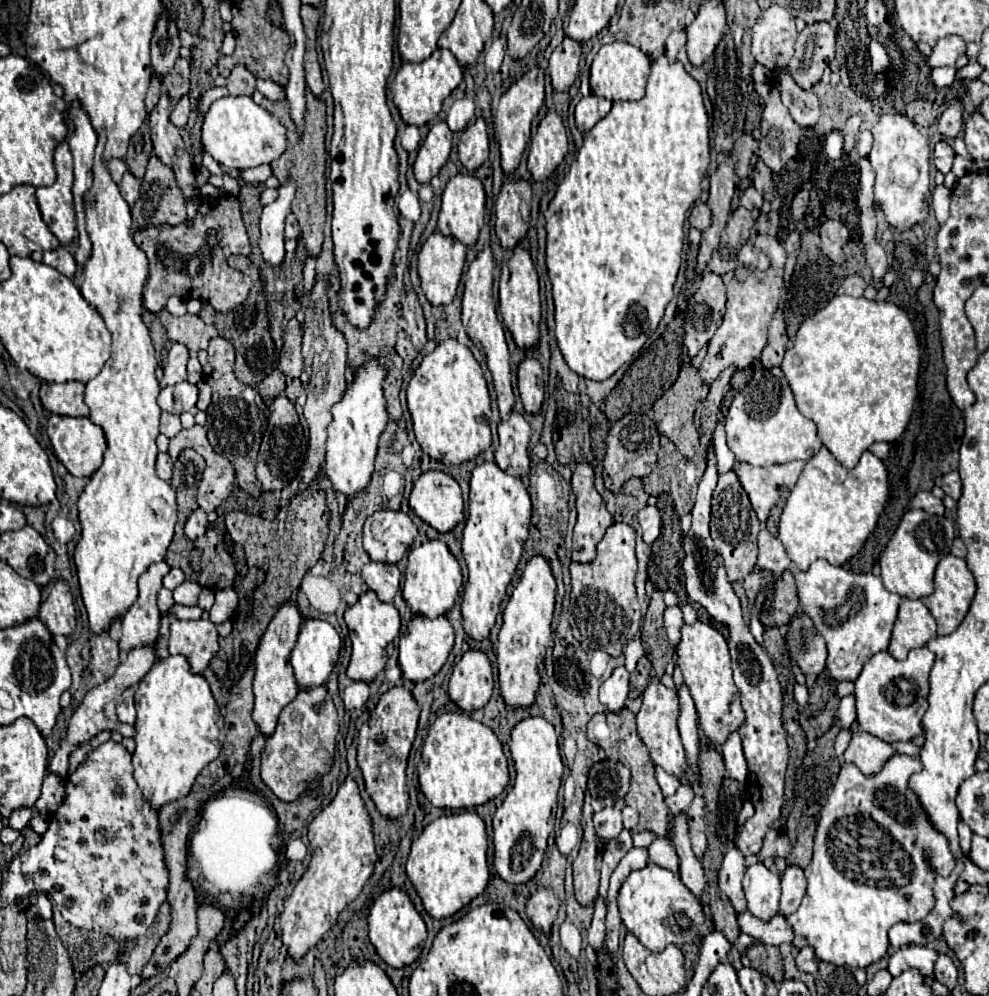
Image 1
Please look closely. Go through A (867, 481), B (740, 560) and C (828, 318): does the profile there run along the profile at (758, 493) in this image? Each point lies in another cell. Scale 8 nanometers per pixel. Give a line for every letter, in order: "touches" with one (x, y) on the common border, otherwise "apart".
A: touches (799, 477)
B: touches (747, 495)
C: apart

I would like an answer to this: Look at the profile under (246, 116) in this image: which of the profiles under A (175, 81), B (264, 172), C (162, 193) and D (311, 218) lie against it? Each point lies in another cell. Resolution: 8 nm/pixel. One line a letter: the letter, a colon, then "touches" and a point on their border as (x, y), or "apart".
A: apart
B: touches (253, 167)
C: apart
D: touches (285, 132)

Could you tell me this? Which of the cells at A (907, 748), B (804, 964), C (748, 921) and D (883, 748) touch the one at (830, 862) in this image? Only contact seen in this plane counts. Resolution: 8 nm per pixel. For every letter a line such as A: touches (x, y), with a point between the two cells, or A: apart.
A: touches (905, 754)
B: touches (813, 951)
C: touches (791, 928)
D: touches (861, 771)

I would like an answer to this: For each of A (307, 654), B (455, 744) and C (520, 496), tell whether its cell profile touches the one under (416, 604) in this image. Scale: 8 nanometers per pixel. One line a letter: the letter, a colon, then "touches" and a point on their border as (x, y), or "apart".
A: apart
B: apart
C: touches (462, 587)

